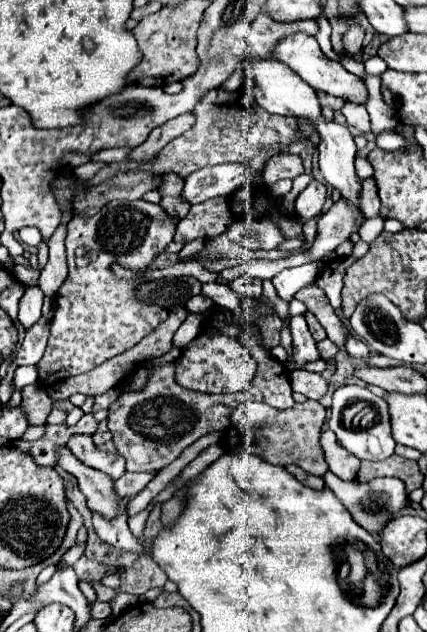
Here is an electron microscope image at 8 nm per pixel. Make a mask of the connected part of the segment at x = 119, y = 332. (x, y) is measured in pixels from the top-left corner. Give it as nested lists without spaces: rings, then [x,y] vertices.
[[[112,200],[90,218],[72,216],[66,234],[68,278],[54,296],[50,338],[38,362],[38,380],[44,386],[84,374],[104,360],[122,354],[168,318],[164,308],[136,300],[134,288],[138,282],[122,282],[110,268],[116,262],[130,270],[144,270],[172,242],[176,224],[178,220],[168,216],[160,204],[146,200]]]

